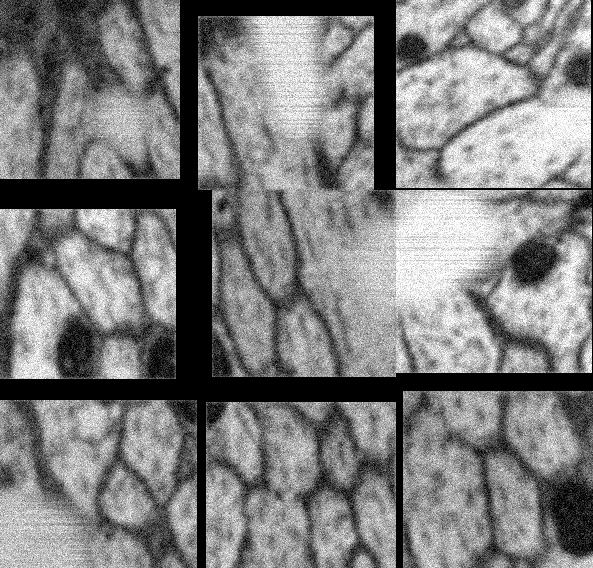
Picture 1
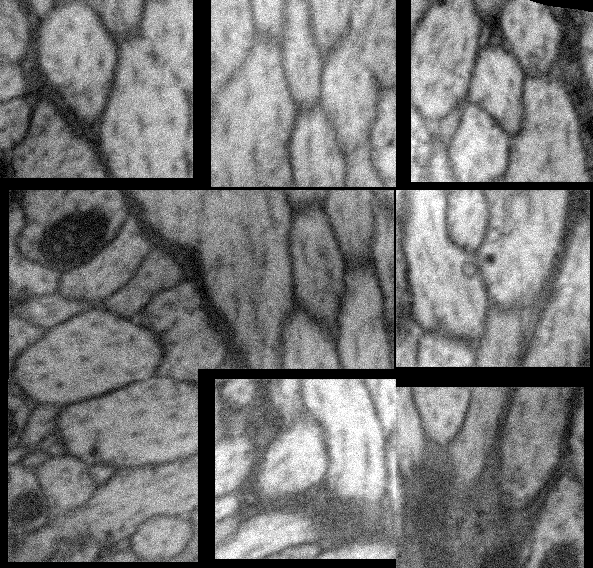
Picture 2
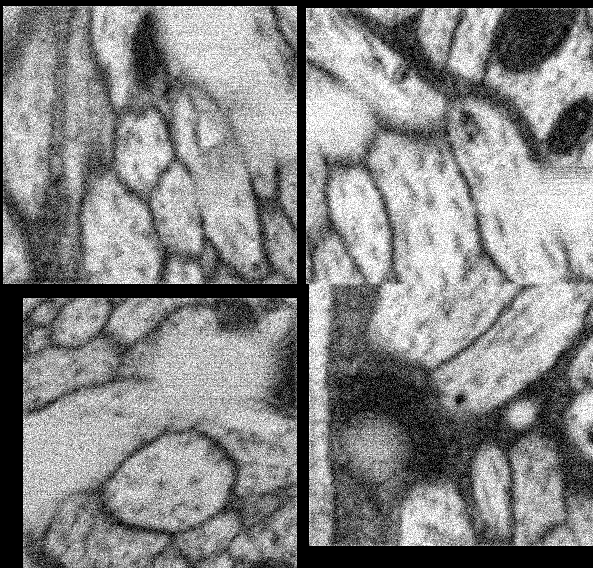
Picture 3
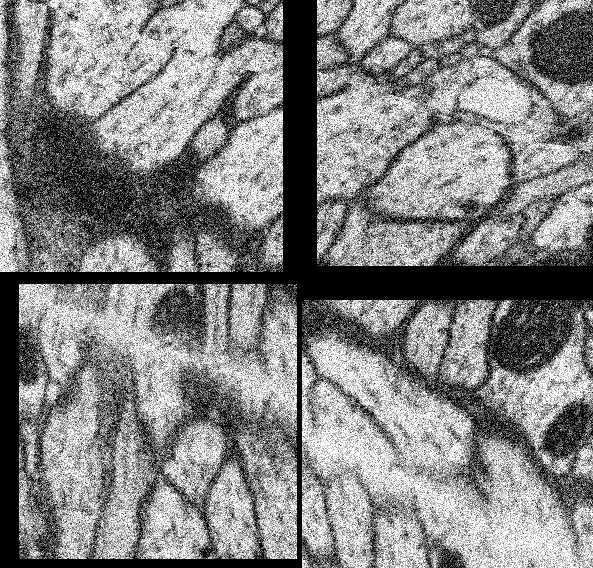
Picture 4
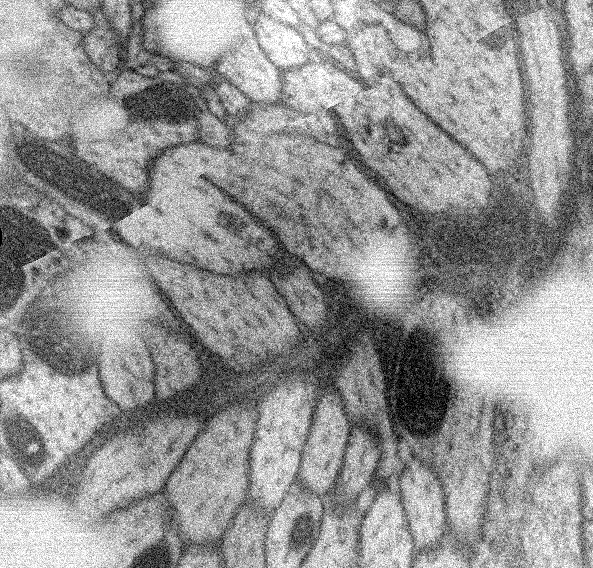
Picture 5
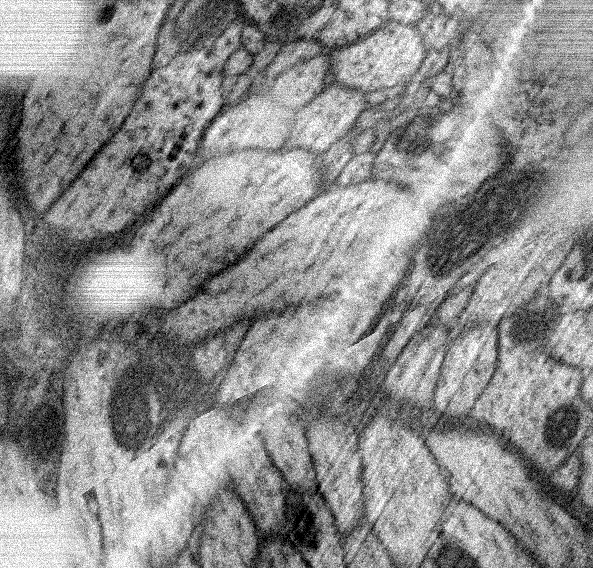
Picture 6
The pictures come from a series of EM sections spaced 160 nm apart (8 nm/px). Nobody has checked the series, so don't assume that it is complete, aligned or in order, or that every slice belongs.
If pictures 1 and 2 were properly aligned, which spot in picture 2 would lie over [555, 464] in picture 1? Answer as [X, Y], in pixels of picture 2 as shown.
[81, 55]

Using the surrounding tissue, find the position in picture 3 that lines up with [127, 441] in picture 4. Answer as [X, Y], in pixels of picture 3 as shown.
[79, 162]

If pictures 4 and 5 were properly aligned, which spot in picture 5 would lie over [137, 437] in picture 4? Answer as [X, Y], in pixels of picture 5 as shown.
[486, 446]

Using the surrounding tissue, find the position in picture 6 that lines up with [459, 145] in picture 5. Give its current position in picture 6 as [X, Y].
[91, 153]

